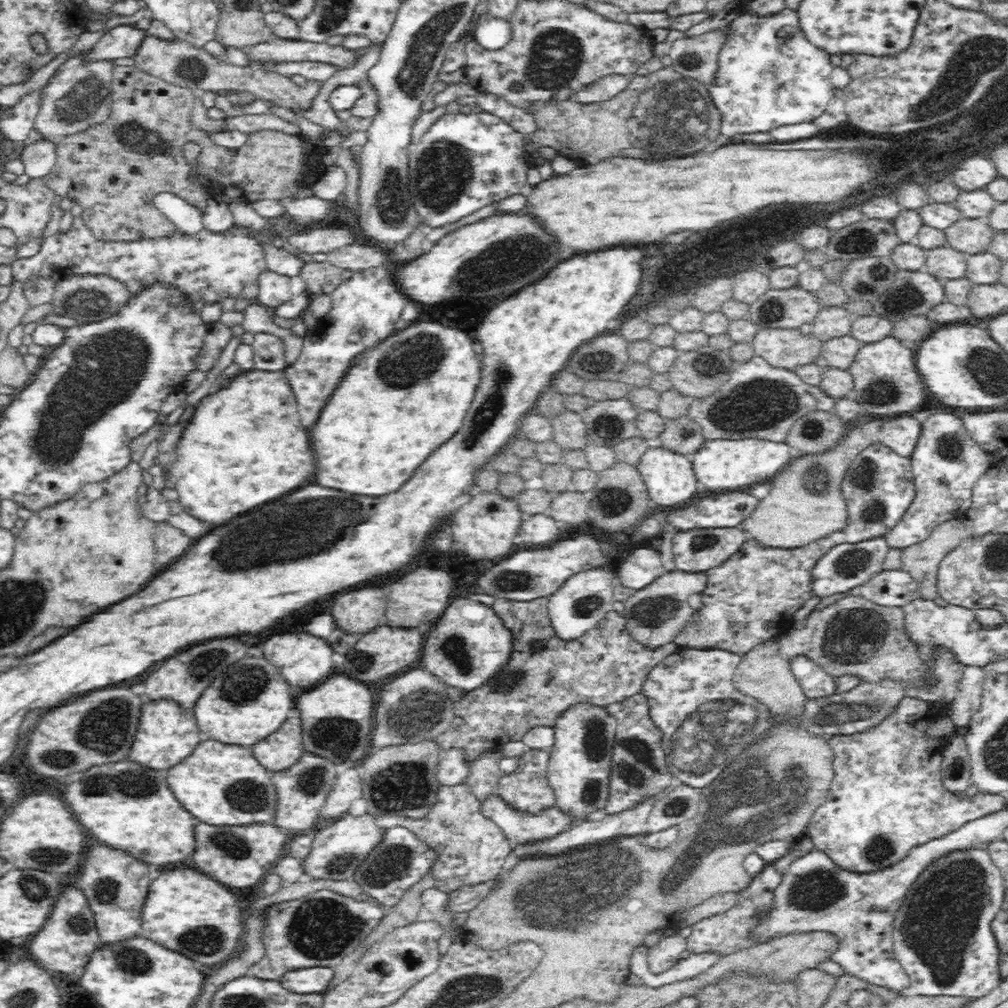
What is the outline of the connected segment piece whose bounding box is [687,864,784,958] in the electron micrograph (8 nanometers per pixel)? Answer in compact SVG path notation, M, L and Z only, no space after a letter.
M772 864L753 877L752 882L739 893L738 904L725 913L705 918L700 923L691 926L692 933L687 938L687 950L691 954L718 954L721 958L736 954L740 950L748 950L760 944L760 937L756 935L758 921L767 916L773 909L775 892L780 886L784 872L780 874Z

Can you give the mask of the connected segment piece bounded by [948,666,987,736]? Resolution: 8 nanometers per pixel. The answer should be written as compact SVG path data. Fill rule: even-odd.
M965 667L958 684L958 694L950 703L951 708L948 714L948 718L954 723L954 736L962 734L973 714L980 710L986 675L982 667Z

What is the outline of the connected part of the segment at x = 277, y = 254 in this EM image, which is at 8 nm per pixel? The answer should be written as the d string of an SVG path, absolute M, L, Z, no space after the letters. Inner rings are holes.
M265 235L261 237L258 245L264 251L264 258L269 271L295 279L297 278L298 272L306 264L306 262L302 261L302 258L291 254L286 249L273 246L270 238Z

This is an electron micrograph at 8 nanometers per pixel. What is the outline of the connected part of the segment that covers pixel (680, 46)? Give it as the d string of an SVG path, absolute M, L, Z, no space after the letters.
M716 29L700 36L685 37L672 43L672 68L683 77L710 84L717 70L718 54L726 41L725 32Z

